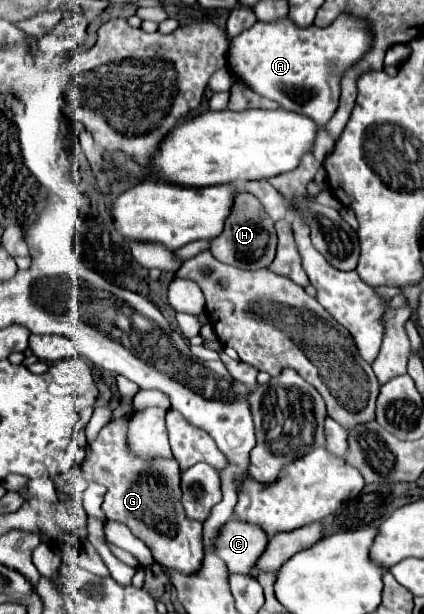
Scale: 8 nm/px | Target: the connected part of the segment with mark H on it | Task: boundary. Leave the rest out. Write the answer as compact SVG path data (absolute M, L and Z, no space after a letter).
M236 192L234 196L234 204L232 204L232 212L226 218L224 224L224 232L216 238L210 240L210 252L216 260L224 262L224 264L234 264L240 266L244 270L258 270L258 268L266 268L274 254L276 254L276 230L274 230L274 222L270 216L260 216L264 210L264 206L260 204L260 200L256 196L252 196L250 192Z

